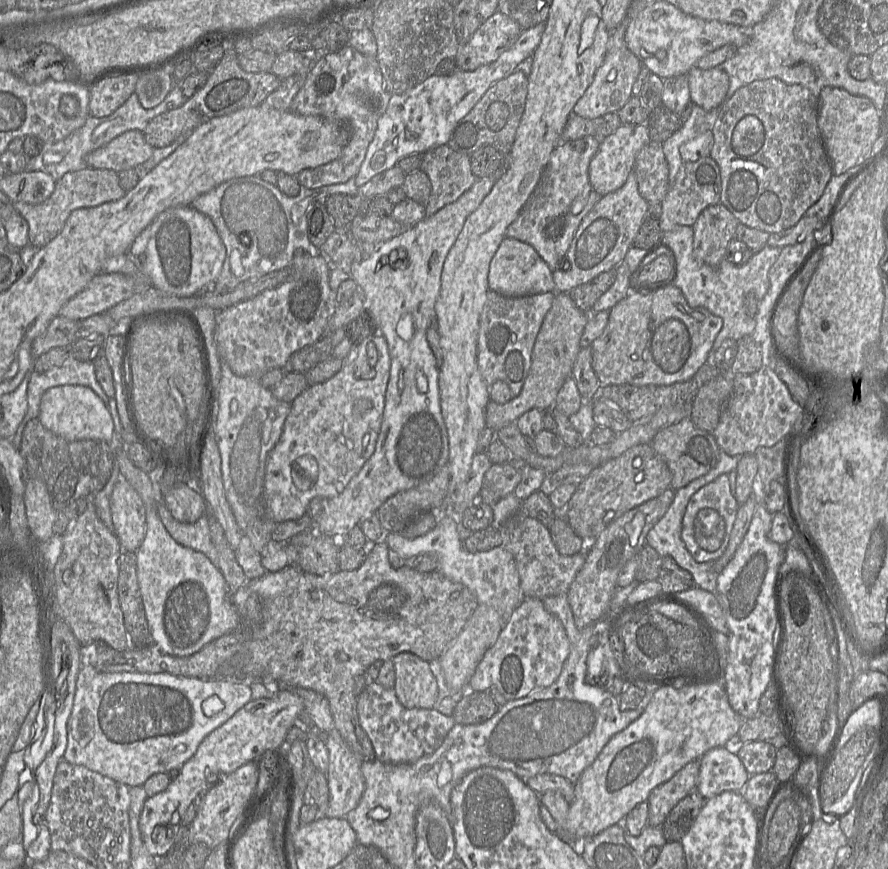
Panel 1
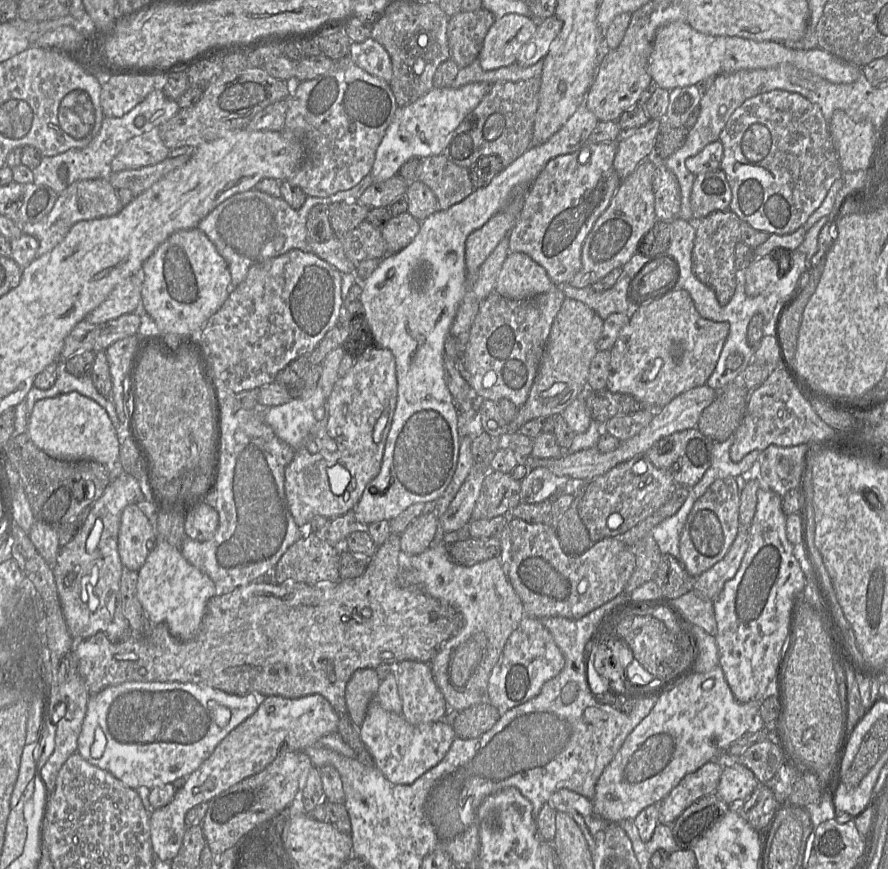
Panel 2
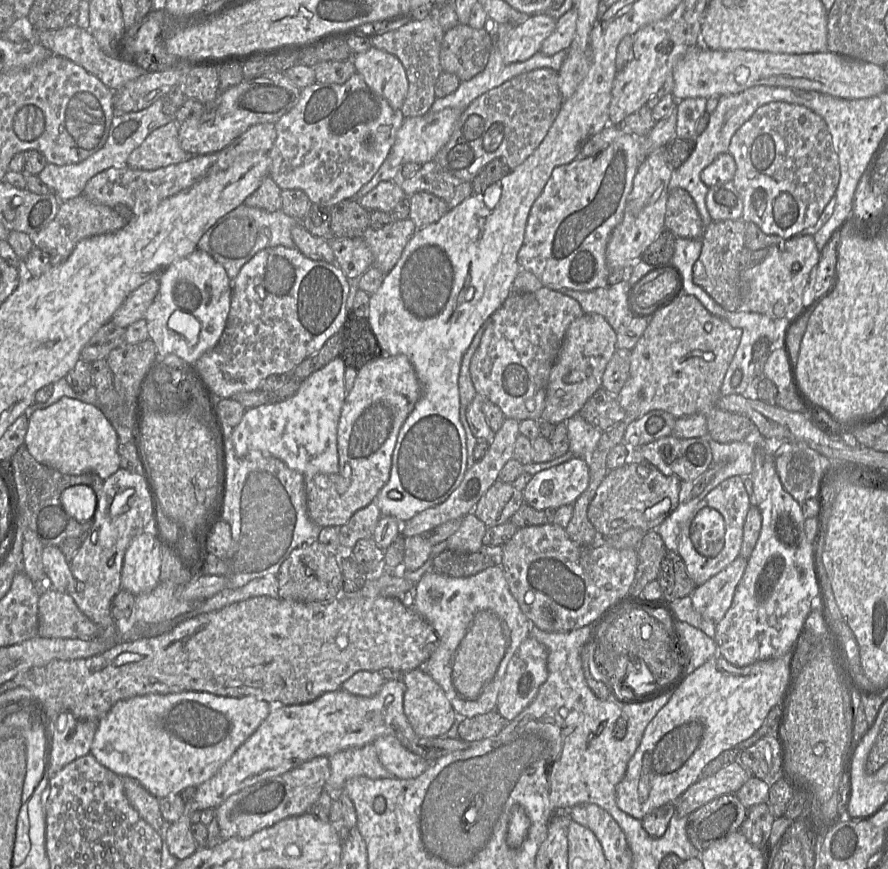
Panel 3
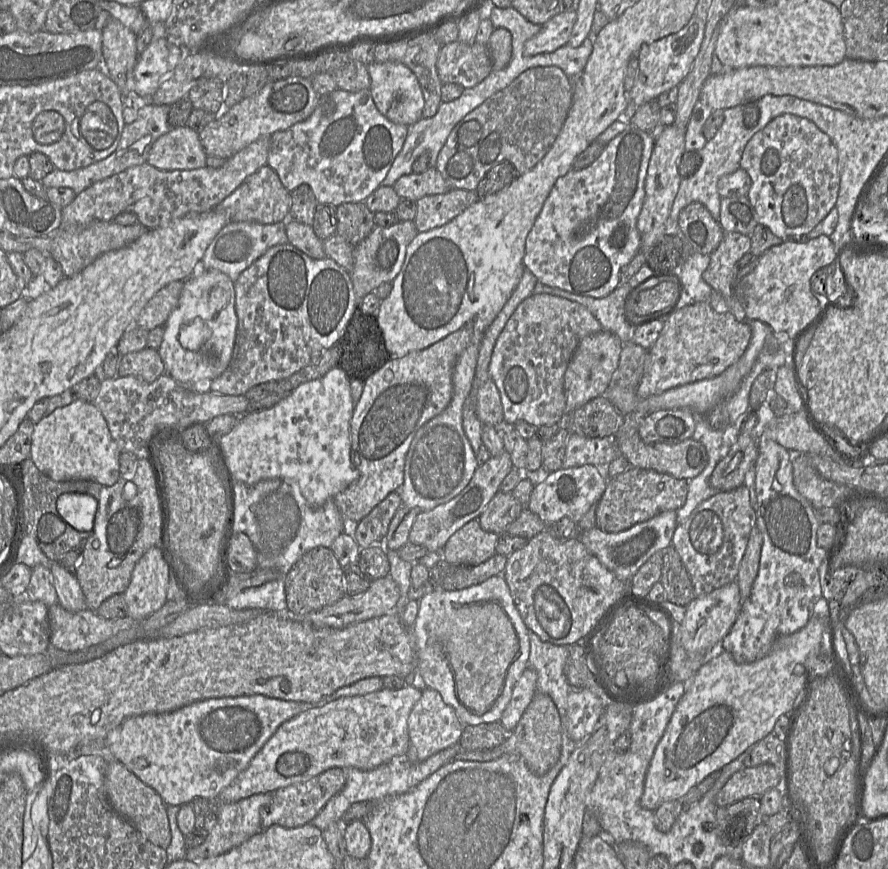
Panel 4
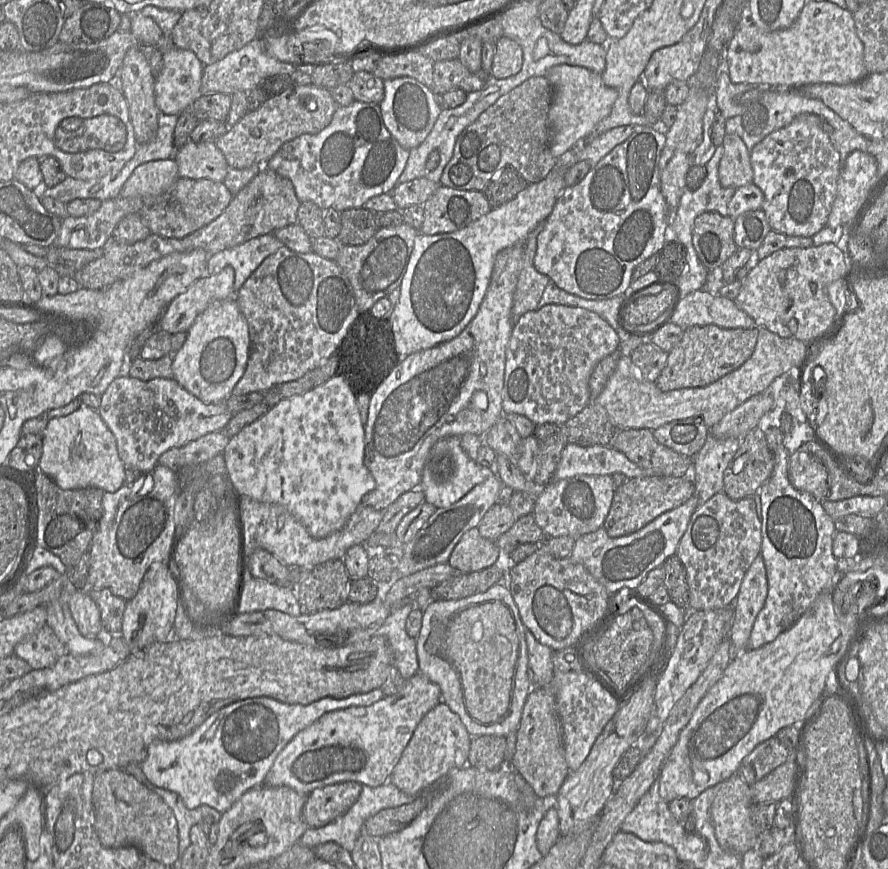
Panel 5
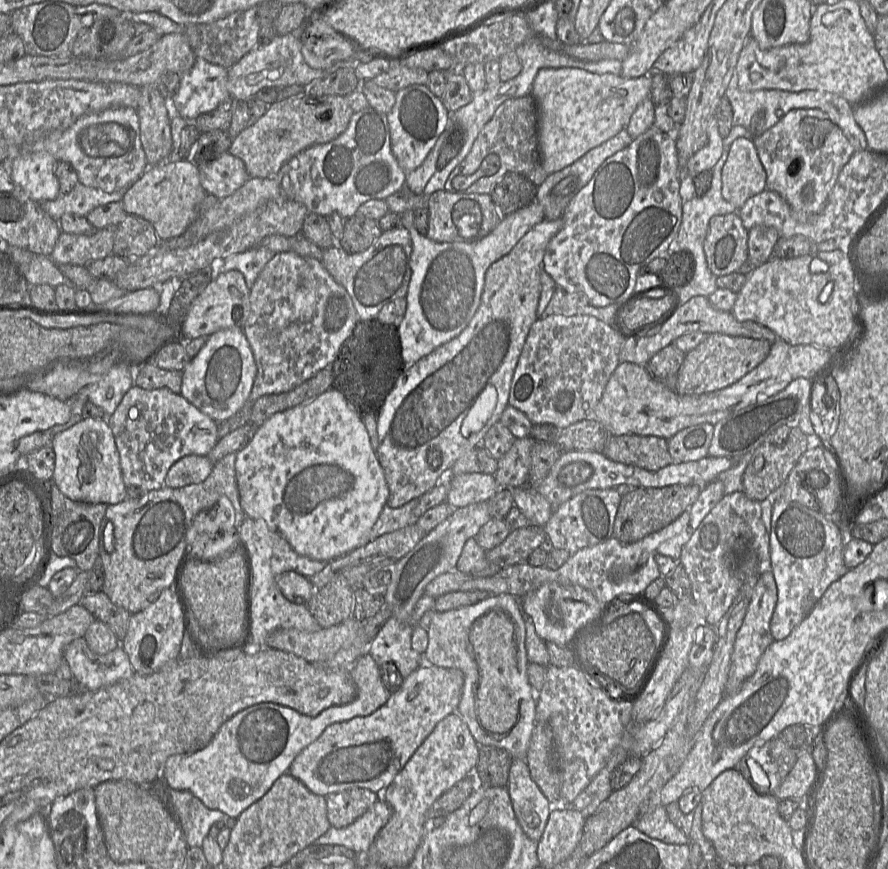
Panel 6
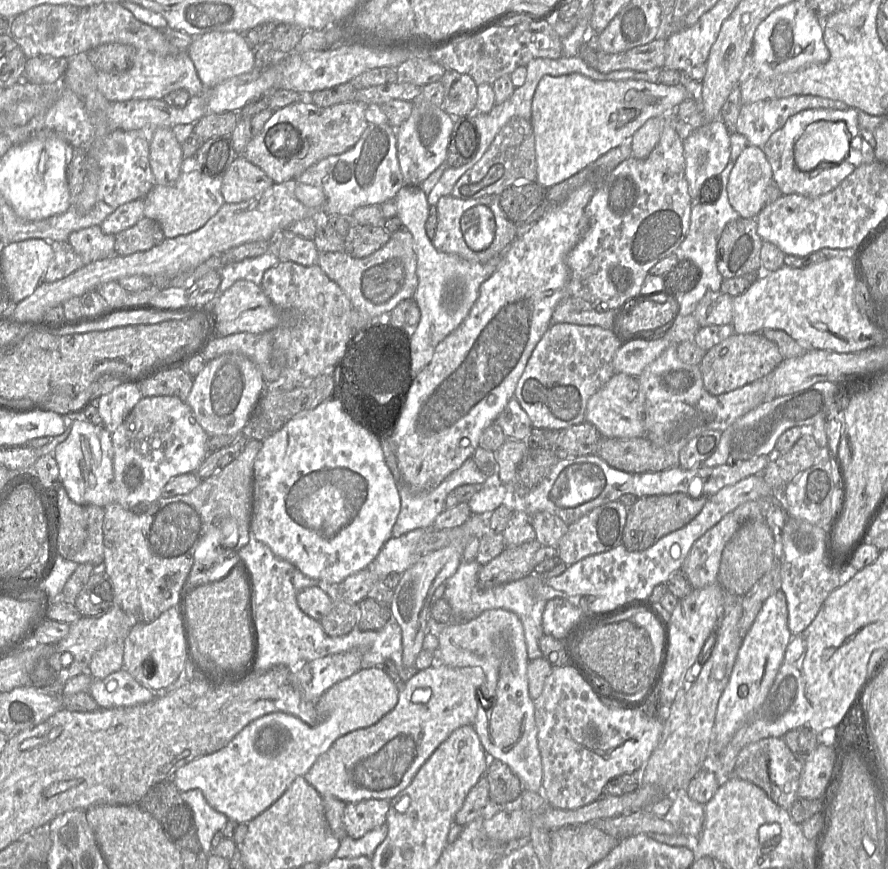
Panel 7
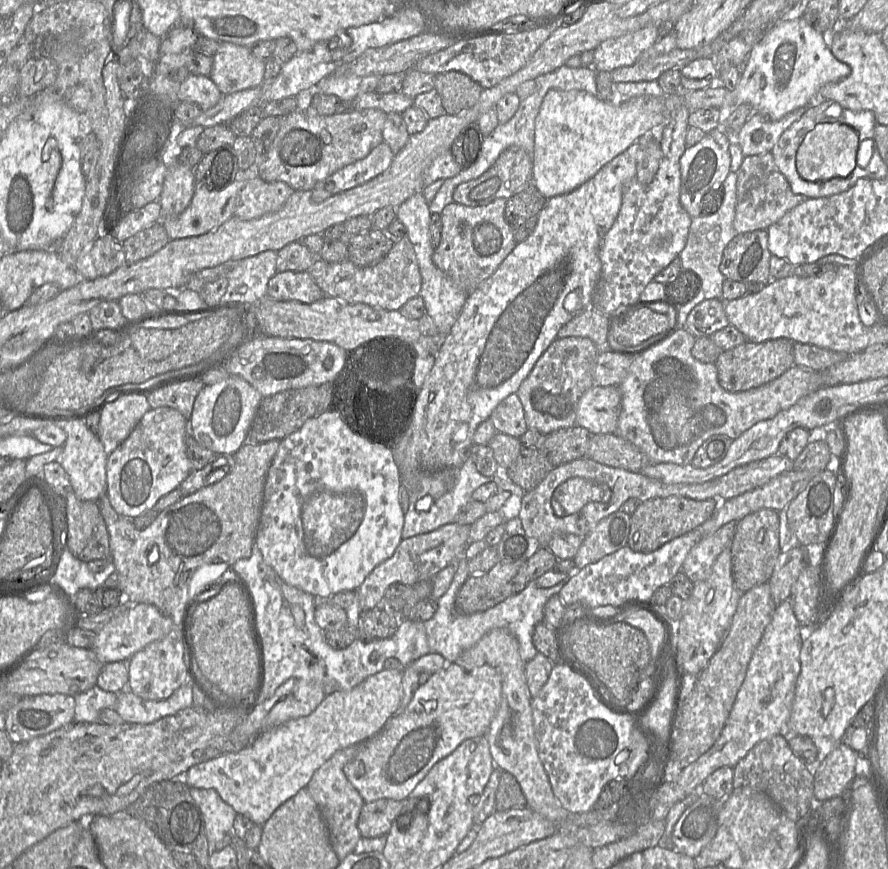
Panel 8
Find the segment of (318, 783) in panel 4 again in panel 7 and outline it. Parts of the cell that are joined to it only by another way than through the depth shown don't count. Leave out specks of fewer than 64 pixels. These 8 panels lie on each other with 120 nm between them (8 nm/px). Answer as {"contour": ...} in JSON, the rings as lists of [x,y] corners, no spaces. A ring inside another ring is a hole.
{"contour":[[[367,799],[346,803],[343,823],[347,836],[360,838],[386,823],[389,800]]]}

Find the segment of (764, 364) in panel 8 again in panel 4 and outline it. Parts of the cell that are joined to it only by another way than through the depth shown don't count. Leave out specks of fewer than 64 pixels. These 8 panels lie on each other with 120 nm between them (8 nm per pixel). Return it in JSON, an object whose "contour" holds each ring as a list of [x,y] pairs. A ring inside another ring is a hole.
{"contour":[[[694,302],[679,306],[674,312],[661,317],[664,317],[663,329],[657,341],[648,349],[647,367],[636,388],[637,394],[642,398],[722,374],[743,355],[752,336],[748,322],[741,315],[717,313],[708,303]]]}

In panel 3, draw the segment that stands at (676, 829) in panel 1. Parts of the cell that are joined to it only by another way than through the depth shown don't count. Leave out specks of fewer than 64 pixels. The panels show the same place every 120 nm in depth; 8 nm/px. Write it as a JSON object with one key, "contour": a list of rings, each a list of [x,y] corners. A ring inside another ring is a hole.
{"contour":[[[735,794],[718,796],[688,815],[687,836],[700,852],[738,832],[748,808]]]}

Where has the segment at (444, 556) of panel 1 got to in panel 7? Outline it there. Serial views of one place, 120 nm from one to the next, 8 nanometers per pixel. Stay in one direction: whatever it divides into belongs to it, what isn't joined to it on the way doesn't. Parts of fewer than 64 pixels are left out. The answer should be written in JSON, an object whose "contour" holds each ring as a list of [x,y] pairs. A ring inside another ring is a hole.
{"contour":[[[486,610],[479,616],[444,627],[438,634],[436,662],[450,667],[480,667],[486,679],[478,689],[478,711],[473,727],[481,745],[490,760],[499,760],[506,764],[519,778],[523,790],[541,792],[543,769],[538,747],[537,725],[535,722],[534,701],[529,696],[527,666],[529,659],[524,637],[523,625],[519,617],[508,610]]]}

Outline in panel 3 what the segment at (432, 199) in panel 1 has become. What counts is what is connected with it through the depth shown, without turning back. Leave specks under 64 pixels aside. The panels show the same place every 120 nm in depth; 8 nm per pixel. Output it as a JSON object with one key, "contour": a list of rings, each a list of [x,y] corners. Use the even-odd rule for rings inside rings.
{"contour":[[[435,160],[424,163],[411,178],[402,181],[395,178],[394,182],[406,196],[412,196],[418,192],[428,192],[445,201],[450,209],[455,208],[473,195],[470,182],[453,176]]]}

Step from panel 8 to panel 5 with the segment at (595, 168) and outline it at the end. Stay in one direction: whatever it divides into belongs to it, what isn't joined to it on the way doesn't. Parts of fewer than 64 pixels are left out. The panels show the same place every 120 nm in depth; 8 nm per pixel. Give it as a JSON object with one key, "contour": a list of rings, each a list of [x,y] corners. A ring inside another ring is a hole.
{"contour":[[[556,65],[547,71],[545,77],[553,91],[552,104],[548,113],[550,150],[558,159],[590,137],[596,125],[611,113],[618,93],[614,88],[605,85],[601,74],[581,66]]]}

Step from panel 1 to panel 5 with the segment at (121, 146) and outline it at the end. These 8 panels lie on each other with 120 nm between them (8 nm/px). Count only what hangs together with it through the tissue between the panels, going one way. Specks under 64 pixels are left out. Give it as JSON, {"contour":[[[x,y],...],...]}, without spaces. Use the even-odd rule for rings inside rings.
{"contour":[[[189,140],[176,150],[173,158],[178,165],[179,177],[224,183],[229,169],[225,156],[215,142],[195,143]]]}

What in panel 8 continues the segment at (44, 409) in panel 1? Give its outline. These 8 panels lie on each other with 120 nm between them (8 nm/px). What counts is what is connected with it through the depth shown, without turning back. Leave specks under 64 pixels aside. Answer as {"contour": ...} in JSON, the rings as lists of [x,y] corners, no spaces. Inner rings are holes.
{"contour":[[[67,417],[56,423],[67,435],[59,463],[66,471],[74,493],[81,500],[96,501],[107,493],[106,464],[108,454],[105,452],[103,444],[98,436],[86,427],[84,420]]]}

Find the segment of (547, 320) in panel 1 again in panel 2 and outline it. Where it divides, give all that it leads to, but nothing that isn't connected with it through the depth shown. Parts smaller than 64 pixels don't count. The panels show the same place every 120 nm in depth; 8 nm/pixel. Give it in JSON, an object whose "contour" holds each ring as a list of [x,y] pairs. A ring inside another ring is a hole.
{"contour":[[[566,297],[553,321],[527,401],[518,408],[515,418],[507,422],[496,402],[480,399],[478,412],[482,429],[493,438],[506,438],[531,419],[562,413],[587,386],[589,368],[598,352],[597,342],[602,333],[603,322],[604,320],[586,304]]]}

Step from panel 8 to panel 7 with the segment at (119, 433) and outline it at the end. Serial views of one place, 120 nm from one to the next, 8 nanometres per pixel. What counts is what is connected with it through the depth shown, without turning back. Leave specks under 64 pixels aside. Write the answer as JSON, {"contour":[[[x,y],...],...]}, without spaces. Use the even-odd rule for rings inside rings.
{"contour":[[[123,381],[96,402],[102,425],[112,434],[142,398],[138,384]]]}

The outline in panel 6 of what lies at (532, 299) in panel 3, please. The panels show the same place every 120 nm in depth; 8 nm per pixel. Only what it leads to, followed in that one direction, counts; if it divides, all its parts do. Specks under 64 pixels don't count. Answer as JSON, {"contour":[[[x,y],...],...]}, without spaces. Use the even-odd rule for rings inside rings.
{"contour":[[[549,315],[532,324],[519,356],[508,398],[508,405],[522,411],[534,424],[549,423],[565,428],[583,419],[592,418],[604,388],[621,362],[620,352],[625,340],[615,326],[590,315]]]}

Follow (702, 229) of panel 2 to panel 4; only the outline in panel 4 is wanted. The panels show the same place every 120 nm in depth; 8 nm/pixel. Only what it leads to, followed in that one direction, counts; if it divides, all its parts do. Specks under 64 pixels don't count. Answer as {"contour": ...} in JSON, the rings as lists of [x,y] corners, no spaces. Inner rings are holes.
{"contour":[[[725,232],[719,246],[710,254],[710,263],[703,272],[703,280],[725,300],[734,297],[736,263],[750,251],[750,236]]]}

